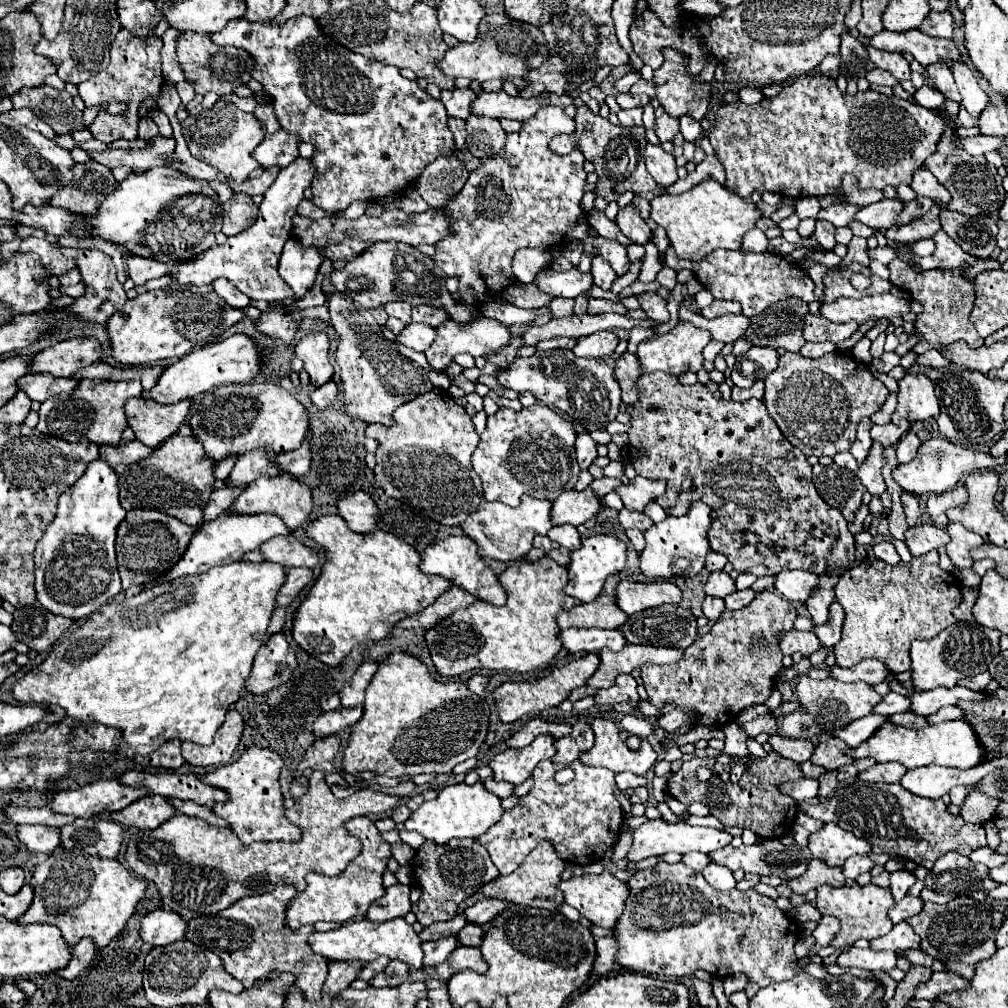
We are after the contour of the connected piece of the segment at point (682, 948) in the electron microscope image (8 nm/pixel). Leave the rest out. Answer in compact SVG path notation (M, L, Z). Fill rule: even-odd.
M658 862L654 868L638 870L628 886L630 900L614 934L620 944L616 960L628 970L658 978L684 978L696 970L706 970L718 978L744 974L760 988L790 980L798 972L814 978L828 974L816 964L798 966L794 954L798 924L768 896L754 890L714 890L700 872L682 862Z

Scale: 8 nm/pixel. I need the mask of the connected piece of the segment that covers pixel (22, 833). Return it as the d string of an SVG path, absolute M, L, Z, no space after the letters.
M18 826L18 840L34 852L52 852L60 844L60 830L52 826Z

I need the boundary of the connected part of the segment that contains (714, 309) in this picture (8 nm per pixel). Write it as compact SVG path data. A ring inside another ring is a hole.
M714 300L714 304L712 304L710 308L702 310L702 314L704 314L706 318L718 318L718 316L720 316L720 314L724 314L724 312L740 312L740 306L738 306L738 302Z

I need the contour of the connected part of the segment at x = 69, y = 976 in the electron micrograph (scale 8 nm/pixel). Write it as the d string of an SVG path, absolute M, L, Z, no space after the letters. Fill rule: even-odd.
M84 938L80 940L76 946L74 946L74 960L70 960L70 964L62 970L62 972L56 972L58 976L66 978L66 980L74 980L82 970L88 968L88 964L92 962L92 958L96 956L96 944L92 938Z

